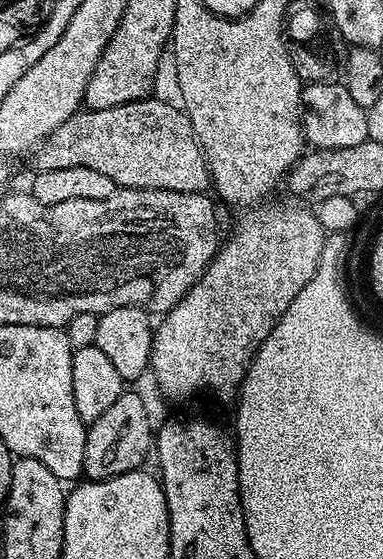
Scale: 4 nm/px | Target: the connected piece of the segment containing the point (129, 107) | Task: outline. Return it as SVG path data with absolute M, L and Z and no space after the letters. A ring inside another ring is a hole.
M153 99L127 102L117 108L78 110L36 149L36 171L87 166L111 178L118 188L204 193L211 184L209 167L189 116L176 103Z

